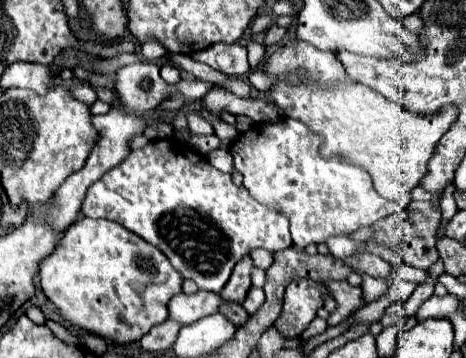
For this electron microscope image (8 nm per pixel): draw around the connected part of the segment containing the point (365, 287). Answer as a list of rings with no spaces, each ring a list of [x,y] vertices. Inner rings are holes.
[[[359,272],[363,276],[363,284],[361,284],[361,290],[363,290],[363,306],[367,306],[369,302],[381,298],[383,294],[387,294],[389,290],[389,283],[385,280],[379,280],[379,278],[373,278],[373,276],[367,276],[363,272]]]

